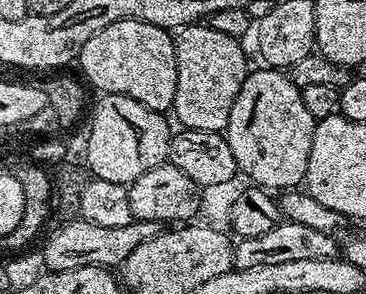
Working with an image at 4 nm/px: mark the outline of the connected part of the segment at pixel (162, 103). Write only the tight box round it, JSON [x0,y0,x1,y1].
[77,20,176,112]

